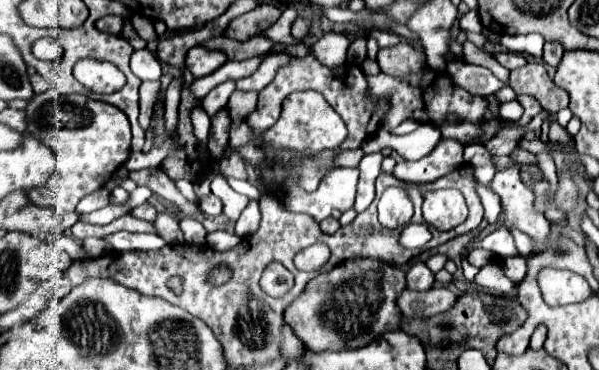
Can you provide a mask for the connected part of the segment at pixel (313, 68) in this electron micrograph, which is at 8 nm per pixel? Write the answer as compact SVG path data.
M313 55L307 57L293 57L287 65L277 69L275 79L259 91L259 103L257 107L245 117L247 125L251 127L253 135L265 133L269 127L275 125L279 111L281 111L281 101L291 93L291 91L301 91L301 89L315 89L319 91L325 101L341 115L341 119L347 125L347 139L343 141L343 147L355 149L361 147L381 125L381 119L389 111L389 99L373 99L369 95L369 85L365 79L365 73L355 65L355 63L345 63L341 67L327 67L319 63Z

